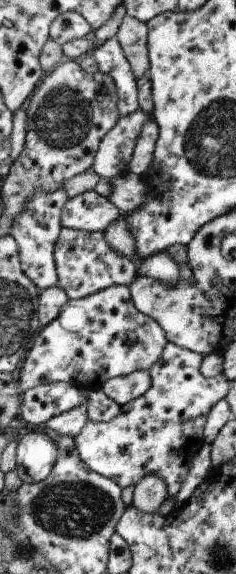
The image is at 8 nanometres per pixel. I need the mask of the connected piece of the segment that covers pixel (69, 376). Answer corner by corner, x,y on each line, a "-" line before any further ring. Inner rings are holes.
110,286
85,298
69,300
57,317
36,334
34,347
19,371
22,392
50,382
100,389
107,379
136,370
148,371
166,342
158,323
134,307
126,286
-
128,333
134,333
136,340
130,341

